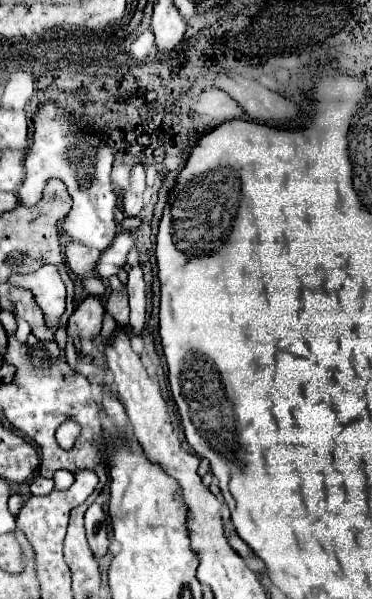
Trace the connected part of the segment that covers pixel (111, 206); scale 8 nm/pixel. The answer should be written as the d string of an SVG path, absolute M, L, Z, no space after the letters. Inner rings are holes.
M51 101L37 111L33 119L35 131L25 159L27 177L19 189L19 199L21 205L35 205L39 201L39 191L45 189L47 179L61 179L67 185L69 195L73 197L73 209L67 217L67 227L63 231L73 241L103 251L111 245L111 241L117 235L117 223L113 217L117 197L113 193L113 185L109 179L113 149L105 139L89 133L89 127L75 125L67 121L67 117L69 115L63 113Z

